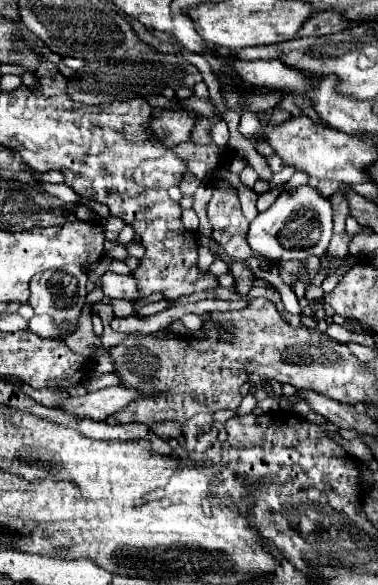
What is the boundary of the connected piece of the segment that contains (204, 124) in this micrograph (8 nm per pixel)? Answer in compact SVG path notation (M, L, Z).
M208 118L198 120L196 128L192 132L192 142L194 144L210 144L210 134L208 134L210 126L212 126L212 120L208 120Z

